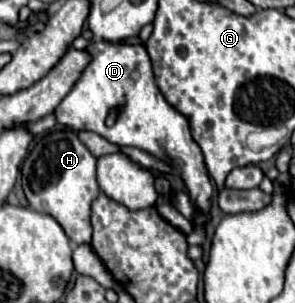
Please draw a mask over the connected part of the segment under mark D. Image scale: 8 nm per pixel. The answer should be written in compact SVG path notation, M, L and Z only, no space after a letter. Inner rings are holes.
M93 40L87 50L91 54L91 64L83 70L73 90L55 108L57 122L75 132L89 130L111 144L135 146L163 158L185 180L193 208L199 210L199 214L211 214L213 186L205 170L203 154L191 138L187 118L159 92L147 50L143 46L121 46L105 40ZM111 112L117 112L117 120L113 126L107 126L105 120Z

